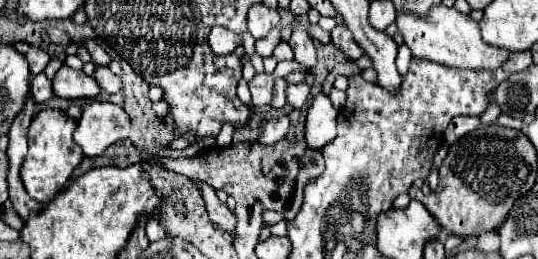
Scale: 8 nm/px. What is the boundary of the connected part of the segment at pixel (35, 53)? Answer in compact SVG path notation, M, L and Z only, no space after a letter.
M35 45L29 47L29 51L25 53L25 59L27 59L27 63L29 63L29 71L31 71L31 75L41 73L41 71L45 69L45 65L49 63L49 55L47 55L47 51L41 49L41 47L35 47Z

